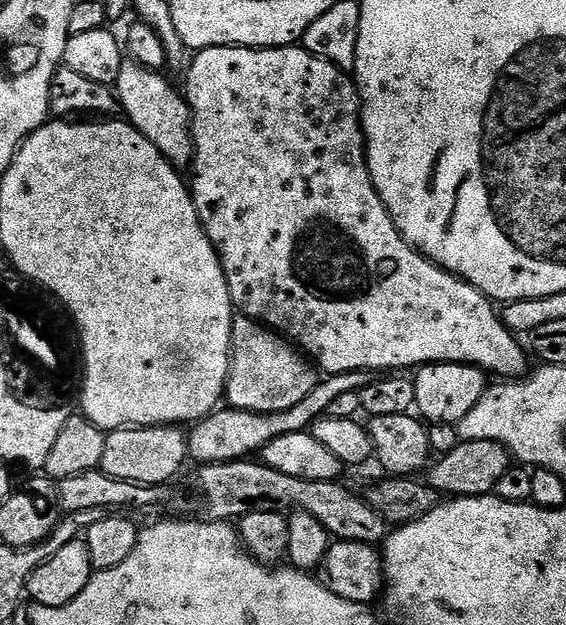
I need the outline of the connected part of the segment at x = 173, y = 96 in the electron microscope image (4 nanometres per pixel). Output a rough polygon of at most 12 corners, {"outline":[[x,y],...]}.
{"outline":[[122,62],[124,118],[168,163],[193,162],[184,94],[160,71]]}

